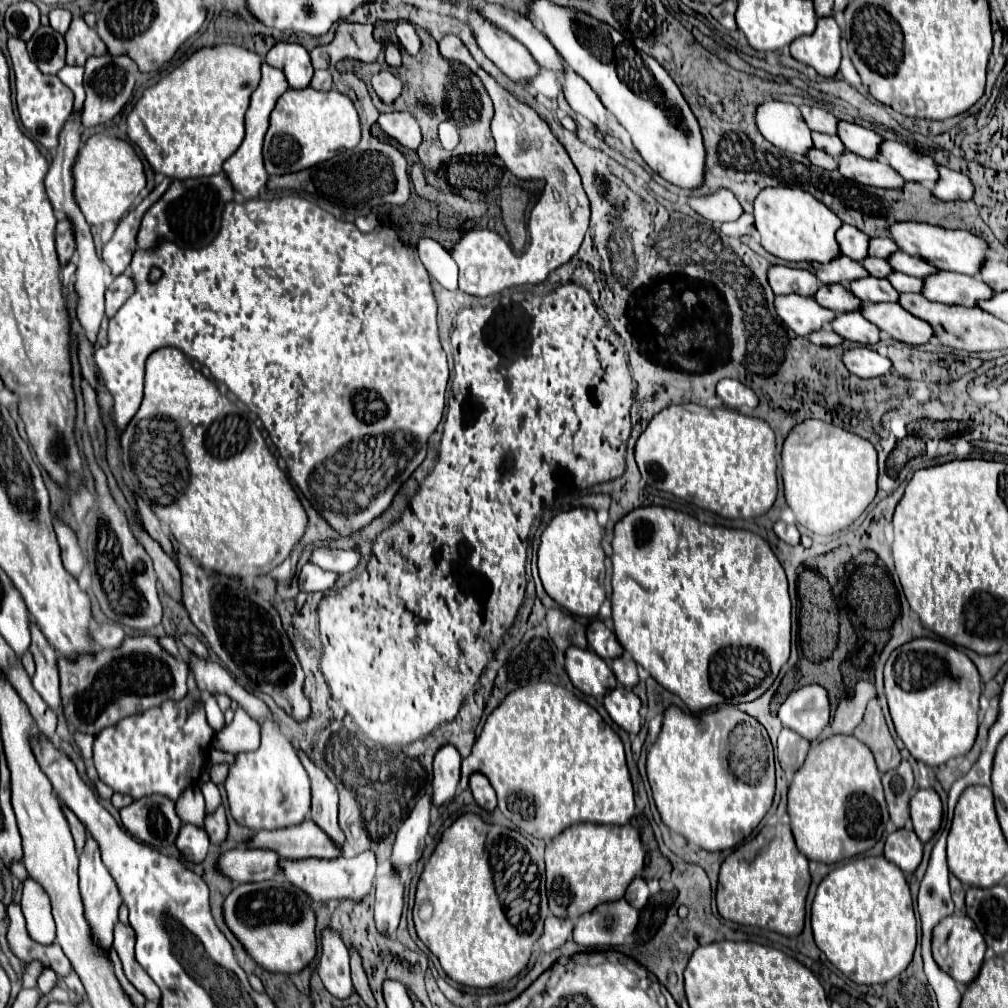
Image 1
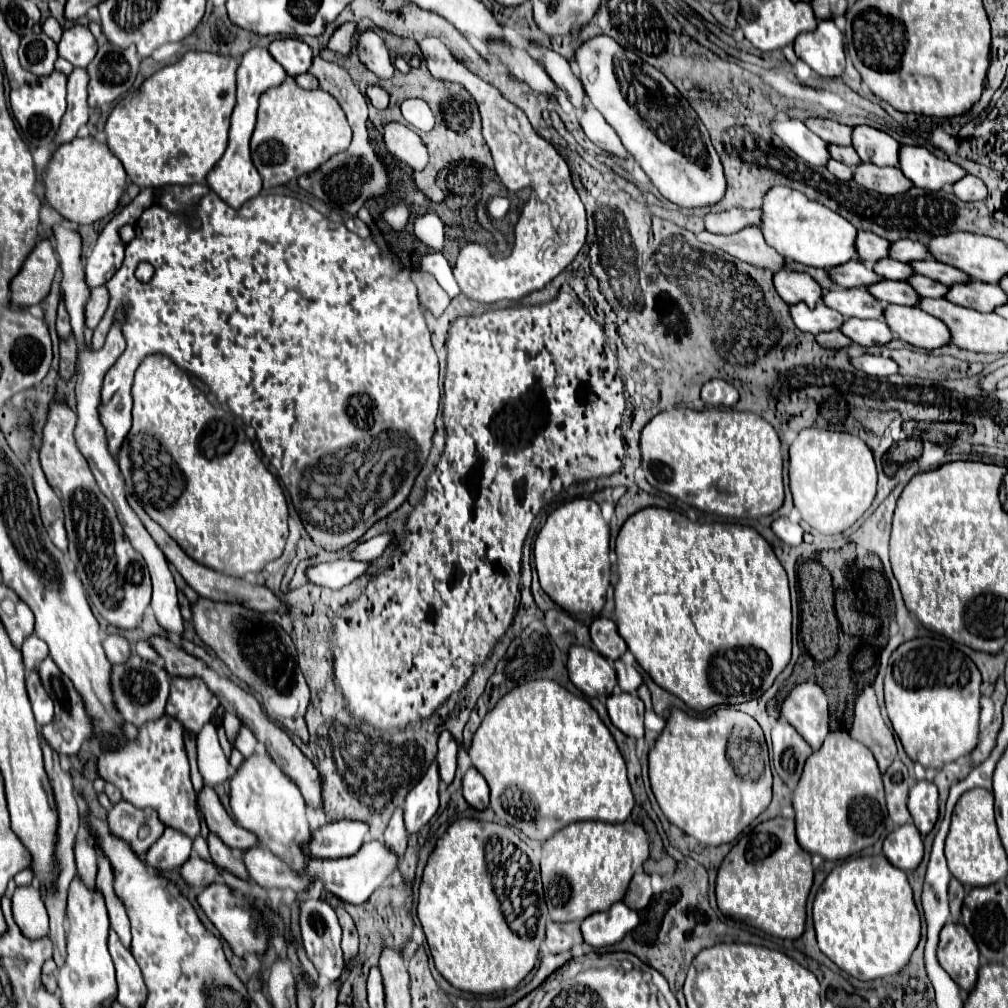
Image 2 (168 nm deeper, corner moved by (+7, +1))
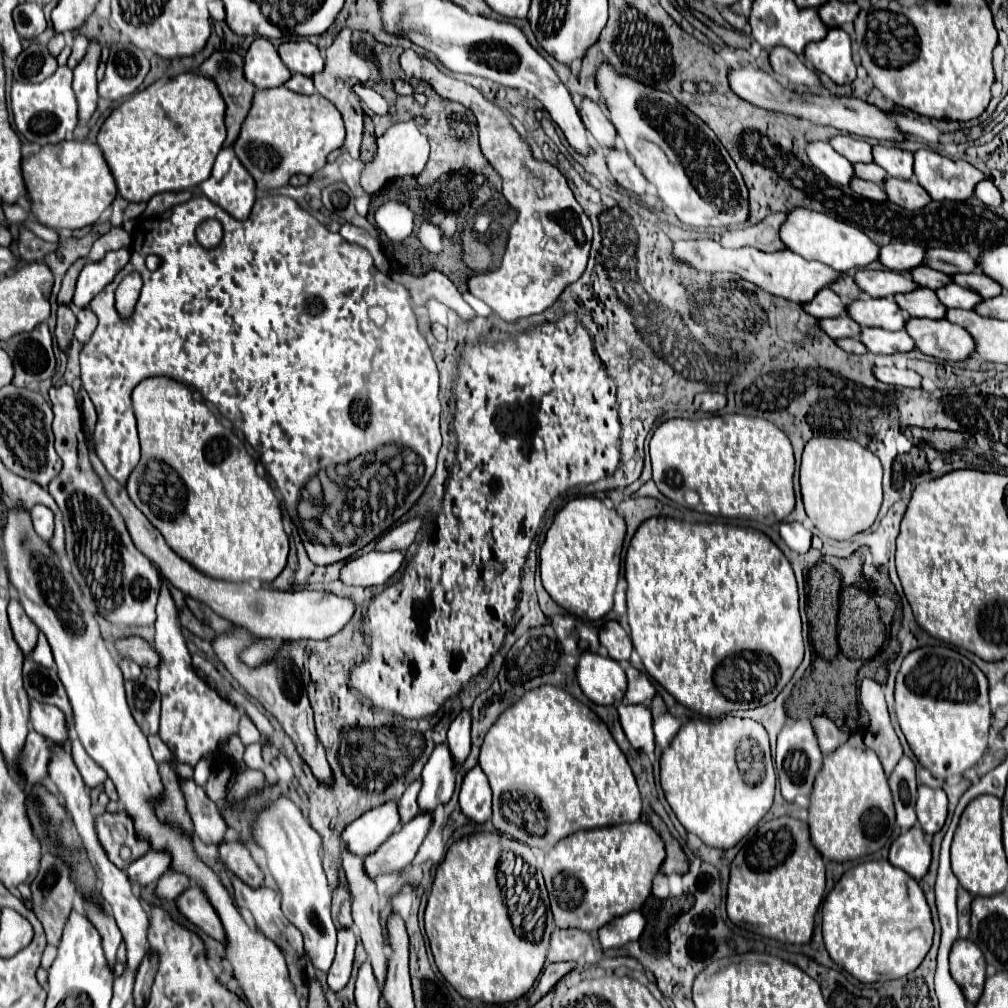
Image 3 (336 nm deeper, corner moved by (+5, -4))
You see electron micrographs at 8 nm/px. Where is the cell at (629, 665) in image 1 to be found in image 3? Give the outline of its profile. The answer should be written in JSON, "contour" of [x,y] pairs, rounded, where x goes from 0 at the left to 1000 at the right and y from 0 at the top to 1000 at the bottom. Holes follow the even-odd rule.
{"contour":[[[623,663],[621,671],[623,671],[621,692],[625,698],[639,698],[639,696],[649,692],[651,683],[647,681],[647,677],[637,667],[633,667],[631,663]]]}

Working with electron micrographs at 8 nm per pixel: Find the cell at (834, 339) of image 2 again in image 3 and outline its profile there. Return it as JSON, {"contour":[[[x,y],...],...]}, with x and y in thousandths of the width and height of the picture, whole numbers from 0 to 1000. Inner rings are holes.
{"contour":[[[837,335],[837,337],[829,337],[833,341],[833,345],[837,345],[839,349],[845,349],[845,351],[859,351],[861,345],[851,337],[851,335]]]}

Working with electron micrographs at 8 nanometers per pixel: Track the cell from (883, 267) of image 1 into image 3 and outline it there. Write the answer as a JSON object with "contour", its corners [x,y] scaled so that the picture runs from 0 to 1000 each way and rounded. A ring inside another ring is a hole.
{"contour":[[[907,266],[905,270],[905,276],[917,284],[917,286],[925,286],[925,288],[931,288],[935,286],[937,282],[944,282],[944,274],[937,272],[937,270],[931,270],[931,268],[925,268],[925,266]]]}

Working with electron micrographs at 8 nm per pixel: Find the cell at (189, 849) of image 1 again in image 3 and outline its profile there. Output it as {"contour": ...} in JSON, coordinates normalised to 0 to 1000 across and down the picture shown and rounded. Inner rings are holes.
{"contour":[[[145,845],[141,851],[125,861],[125,867],[129,875],[145,879],[155,875],[163,865],[167,865],[167,853],[169,849],[165,845]]]}

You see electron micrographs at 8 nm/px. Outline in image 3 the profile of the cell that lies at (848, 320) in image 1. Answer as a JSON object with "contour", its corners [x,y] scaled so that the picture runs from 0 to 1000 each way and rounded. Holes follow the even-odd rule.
{"contour":[[[857,325],[853,337],[867,351],[889,351],[889,349],[903,349],[909,345],[907,337],[901,333],[899,327],[877,329],[873,325]]]}

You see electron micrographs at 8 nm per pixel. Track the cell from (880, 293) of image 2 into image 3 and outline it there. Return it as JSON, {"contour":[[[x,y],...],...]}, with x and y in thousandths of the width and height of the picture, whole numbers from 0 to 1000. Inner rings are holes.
{"contour":[[[911,286],[909,290],[903,290],[903,292],[891,292],[889,300],[903,313],[929,315],[929,317],[935,317],[938,313],[938,304],[931,298],[929,290],[921,286]]]}

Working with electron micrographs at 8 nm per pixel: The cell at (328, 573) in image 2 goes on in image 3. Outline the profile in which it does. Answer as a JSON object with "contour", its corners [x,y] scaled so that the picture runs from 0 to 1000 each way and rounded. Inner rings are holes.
{"contour":[[[369,546],[347,558],[337,567],[337,575],[347,581],[371,581],[389,573],[401,558],[401,548],[375,548]]]}

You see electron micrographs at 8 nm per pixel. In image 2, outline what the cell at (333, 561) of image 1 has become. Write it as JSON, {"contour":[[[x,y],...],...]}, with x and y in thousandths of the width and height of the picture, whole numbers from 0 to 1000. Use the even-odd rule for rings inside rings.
{"contour":[[[375,531],[375,533],[369,533],[367,537],[361,537],[357,539],[349,549],[347,549],[347,555],[353,555],[353,557],[369,557],[373,553],[379,551],[379,547],[387,541],[387,531]]]}

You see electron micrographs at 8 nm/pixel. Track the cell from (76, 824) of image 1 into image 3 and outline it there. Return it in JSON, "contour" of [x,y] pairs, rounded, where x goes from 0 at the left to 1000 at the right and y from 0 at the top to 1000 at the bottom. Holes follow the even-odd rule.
{"contour":[[[83,897],[85,907],[89,911],[89,915],[95,919],[95,923],[101,929],[101,940],[103,940],[103,948],[107,952],[109,962],[113,962],[113,954],[115,954],[115,942],[121,935],[121,927],[115,919],[115,915],[111,913],[111,909],[103,909],[103,905],[99,905],[99,901],[95,901],[95,897]]]}

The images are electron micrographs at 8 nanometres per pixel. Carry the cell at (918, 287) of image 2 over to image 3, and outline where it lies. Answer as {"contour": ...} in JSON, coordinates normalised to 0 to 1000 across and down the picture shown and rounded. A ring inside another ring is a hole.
{"contour":[[[940,282],[937,286],[929,288],[931,298],[938,304],[938,306],[956,306],[956,308],[966,308],[972,300],[974,294],[960,288],[960,286],[952,286],[950,282]]]}

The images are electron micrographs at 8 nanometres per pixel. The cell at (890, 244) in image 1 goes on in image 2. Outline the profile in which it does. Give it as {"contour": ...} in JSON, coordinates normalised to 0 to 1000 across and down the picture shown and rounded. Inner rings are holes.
{"contour":[[[893,237],[885,239],[881,247],[883,255],[889,259],[905,259],[905,257],[921,257],[921,249],[913,239],[903,239],[903,237]]]}

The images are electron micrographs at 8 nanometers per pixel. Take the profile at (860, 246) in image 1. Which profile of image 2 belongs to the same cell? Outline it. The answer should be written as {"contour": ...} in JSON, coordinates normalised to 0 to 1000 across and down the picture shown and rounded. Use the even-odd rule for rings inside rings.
{"contour":[[[851,229],[847,245],[849,245],[849,253],[853,255],[853,259],[861,265],[865,265],[871,257],[881,255],[881,239],[863,231],[863,229]]]}

